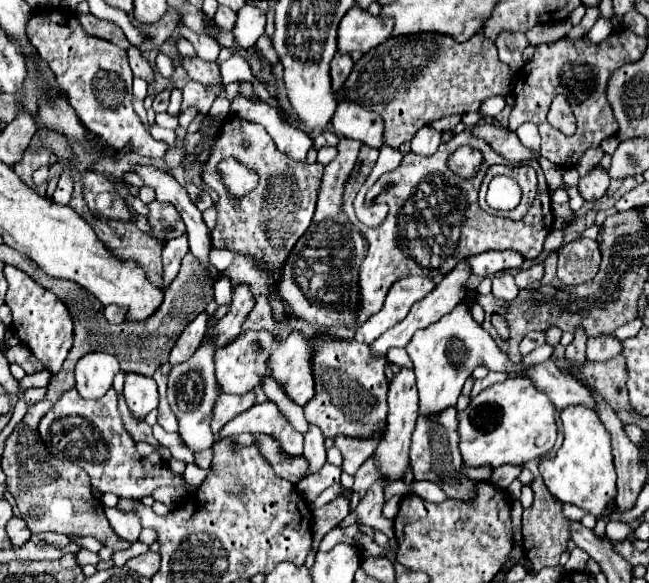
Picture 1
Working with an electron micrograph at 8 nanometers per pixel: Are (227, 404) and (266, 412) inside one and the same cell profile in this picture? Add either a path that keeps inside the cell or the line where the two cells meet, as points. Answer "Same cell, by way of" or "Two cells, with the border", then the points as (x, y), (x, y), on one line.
Two cells, with the border (216, 436), (228, 421), (231, 421), (236, 415), (243, 413), (254, 405)

